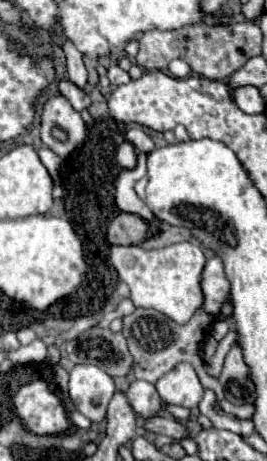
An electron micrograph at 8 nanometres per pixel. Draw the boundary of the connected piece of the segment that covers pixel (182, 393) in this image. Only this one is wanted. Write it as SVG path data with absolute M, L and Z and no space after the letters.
M181 363L173 367L167 375L163 375L155 383L161 399L171 405L181 405L181 407L197 407L199 401L203 399L203 385L197 377L197 371L189 363Z

